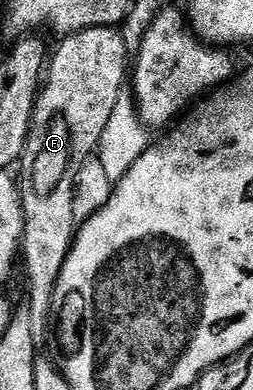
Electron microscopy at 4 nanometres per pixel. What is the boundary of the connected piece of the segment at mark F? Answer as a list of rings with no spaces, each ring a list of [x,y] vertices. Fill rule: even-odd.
[[[99,27],[70,33],[62,41],[65,42],[57,50],[52,50],[47,76],[33,109],[24,156],[19,161],[19,184],[25,207],[25,239],[21,244],[20,256],[23,265],[25,261],[25,277],[29,280],[27,312],[31,315],[31,332],[39,347],[45,347],[49,341],[49,328],[52,325],[54,328],[59,271],[63,271],[63,263],[67,263],[67,255],[79,228],[73,206],[77,172],[87,158],[94,156],[103,135],[103,127],[107,127],[107,119],[111,119],[111,111],[115,111],[115,103],[119,103],[119,95],[126,88],[127,74],[131,69],[131,51],[120,28]]]

